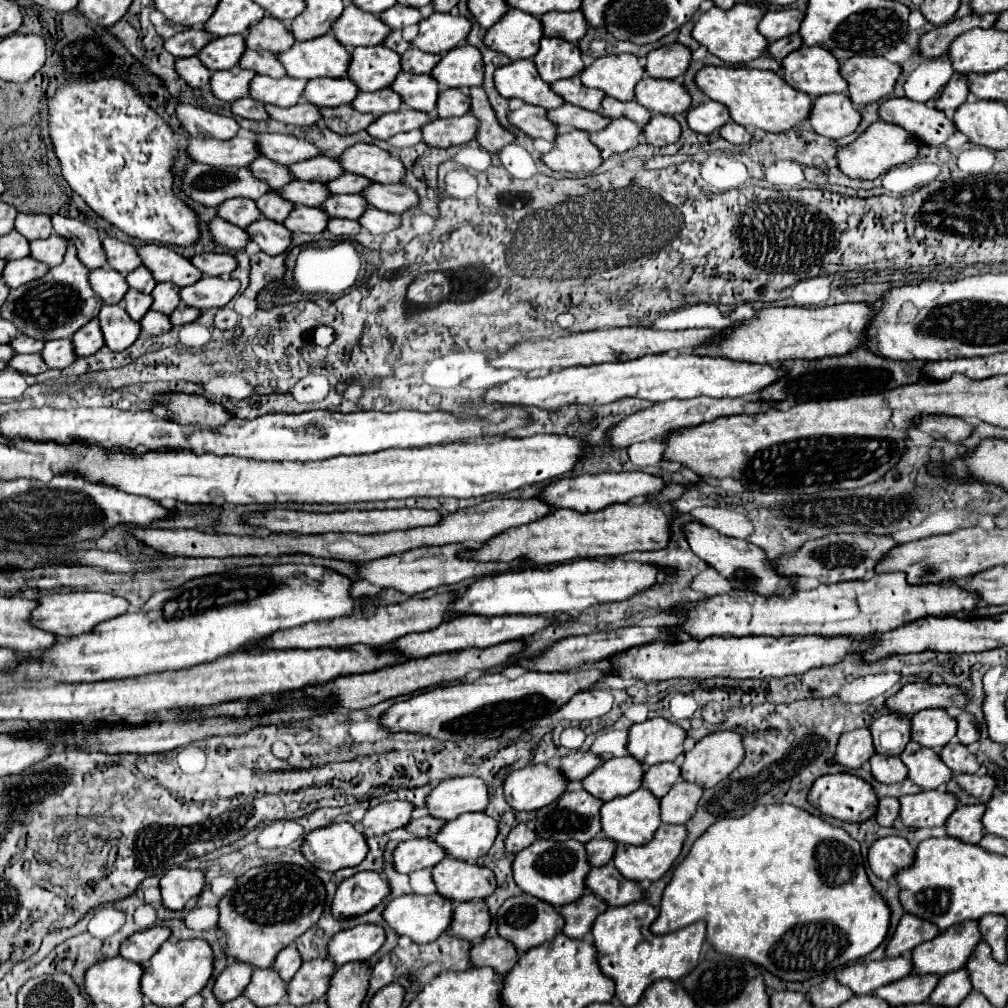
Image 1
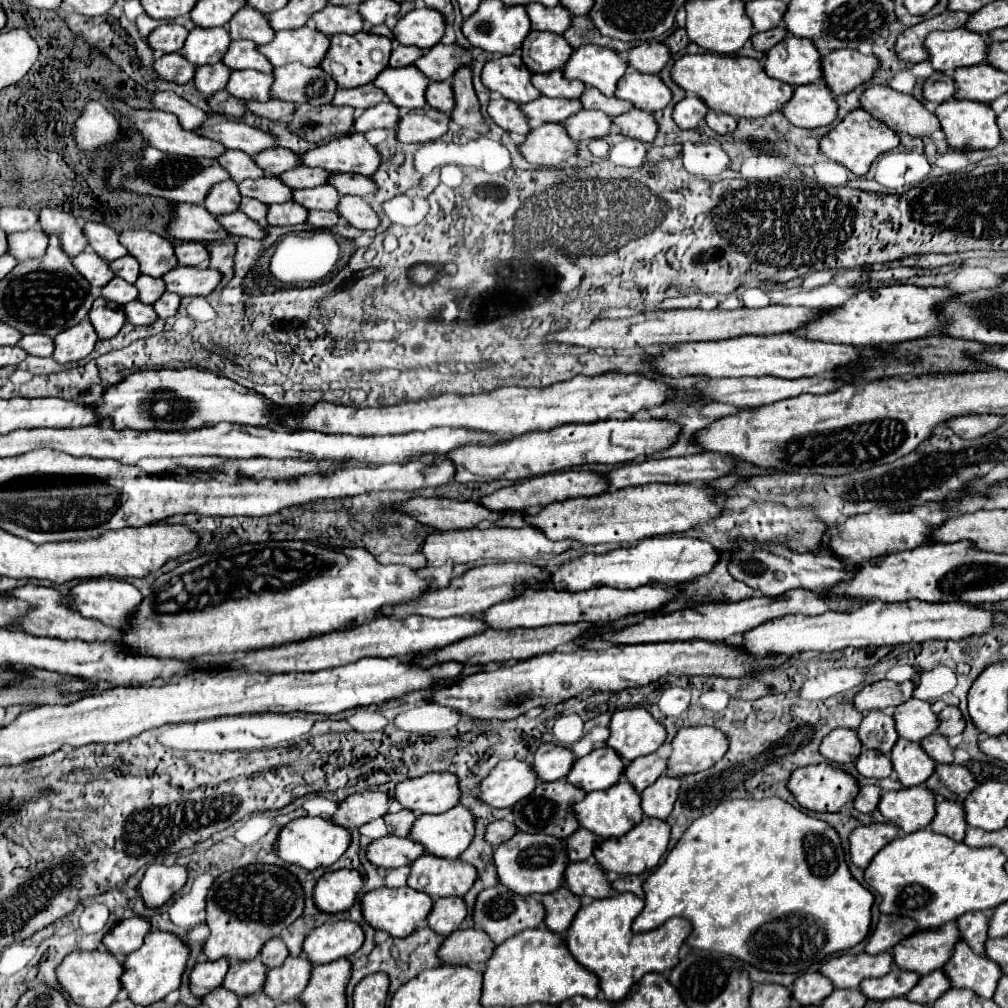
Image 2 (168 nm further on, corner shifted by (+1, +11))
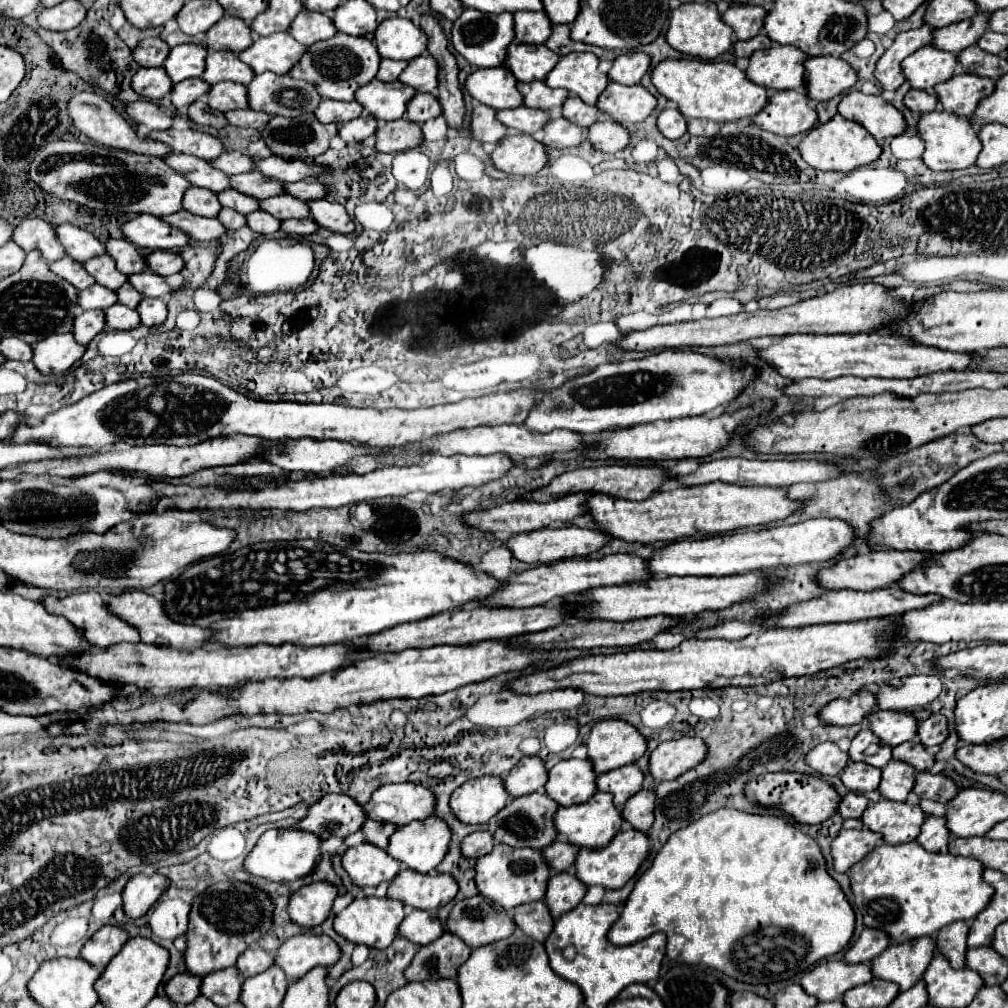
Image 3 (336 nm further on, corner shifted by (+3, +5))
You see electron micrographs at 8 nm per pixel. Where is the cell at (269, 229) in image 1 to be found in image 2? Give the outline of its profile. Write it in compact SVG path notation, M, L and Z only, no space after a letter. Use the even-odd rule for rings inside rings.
M233 211L233 213L227 213L227 215L219 215L217 221L219 221L219 225L229 235L237 235L237 237L263 237L265 229L259 223L249 221L243 215L245 213L241 213L241 211Z

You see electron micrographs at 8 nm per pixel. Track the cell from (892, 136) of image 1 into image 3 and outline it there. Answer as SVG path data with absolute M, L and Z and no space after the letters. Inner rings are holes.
M835 115L825 125L811 129L807 133L807 137L799 143L799 151L801 151L801 157L815 169L847 173L861 165L869 165L869 163L877 161L883 149L877 145L873 135L867 129L863 129L859 123L845 119L843 115Z

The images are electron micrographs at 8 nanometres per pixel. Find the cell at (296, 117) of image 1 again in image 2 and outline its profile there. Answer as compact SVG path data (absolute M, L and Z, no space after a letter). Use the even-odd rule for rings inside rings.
M249 101L247 103L247 109L253 113L253 115L259 115L259 117L265 117L269 121L285 121L291 117L295 105L293 103L287 103L287 101L265 101L265 103L259 103L259 101Z

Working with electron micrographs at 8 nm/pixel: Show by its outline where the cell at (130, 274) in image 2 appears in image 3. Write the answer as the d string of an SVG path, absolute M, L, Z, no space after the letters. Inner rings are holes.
M103 255L103 257L95 257L95 259L89 259L85 263L85 269L89 271L89 275L95 277L95 281L107 289L113 289L117 291L123 283L127 283L127 275L119 273L117 267L115 267L115 259L111 259L109 255Z

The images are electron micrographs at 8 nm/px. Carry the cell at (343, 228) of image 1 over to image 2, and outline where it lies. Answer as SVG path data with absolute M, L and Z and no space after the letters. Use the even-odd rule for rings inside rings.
M309 211L307 213L307 225L313 229L331 229L337 225L339 213L337 211Z

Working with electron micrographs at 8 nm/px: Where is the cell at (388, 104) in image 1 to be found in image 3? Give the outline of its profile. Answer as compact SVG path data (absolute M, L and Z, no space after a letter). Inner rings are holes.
M323 101L317 109L315 115L321 123L343 123L343 121L351 121L357 119L363 113L363 105L359 105L357 101L345 103L345 101Z

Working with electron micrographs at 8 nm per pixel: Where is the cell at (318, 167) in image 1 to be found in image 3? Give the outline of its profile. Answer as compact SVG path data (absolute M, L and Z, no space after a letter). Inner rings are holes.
M225 151L221 157L211 161L213 167L219 167L227 175L239 175L239 173L249 173L255 169L255 159L249 155L243 155L239 151Z

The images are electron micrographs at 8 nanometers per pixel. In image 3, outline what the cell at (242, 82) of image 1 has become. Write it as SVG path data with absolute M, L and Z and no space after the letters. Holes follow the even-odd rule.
M185 79L183 83L175 83L171 91L171 101L175 107L191 105L195 99L203 97L205 91L209 91L211 85L203 83L203 79Z

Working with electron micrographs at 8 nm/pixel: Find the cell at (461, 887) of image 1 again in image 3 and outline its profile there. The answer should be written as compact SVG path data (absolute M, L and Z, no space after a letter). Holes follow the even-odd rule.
M403 869L391 881L387 897L399 899L415 909L435 911L447 905L449 901L453 901L457 891L459 885L455 883L455 879L451 879L451 875L443 875L439 871L419 873L419 871Z

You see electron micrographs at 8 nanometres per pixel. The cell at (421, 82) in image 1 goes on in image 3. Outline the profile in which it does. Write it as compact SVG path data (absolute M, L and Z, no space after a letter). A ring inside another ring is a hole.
M373 79L355 93L355 99L369 109L375 119L391 121L401 119L407 113L407 99L411 99L411 95L415 95L415 89L407 87L405 83L383 83Z

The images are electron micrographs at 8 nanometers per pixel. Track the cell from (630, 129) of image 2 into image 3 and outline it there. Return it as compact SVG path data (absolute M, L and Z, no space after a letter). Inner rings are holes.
M603 119L587 129L587 141L605 153L617 153L631 143L631 133L627 127L613 123L613 119Z

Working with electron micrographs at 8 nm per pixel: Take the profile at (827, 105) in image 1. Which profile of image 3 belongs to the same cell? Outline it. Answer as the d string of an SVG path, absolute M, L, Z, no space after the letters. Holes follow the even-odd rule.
M777 91L769 97L767 107L755 115L759 127L787 137L811 131L817 121L815 105L805 91Z

